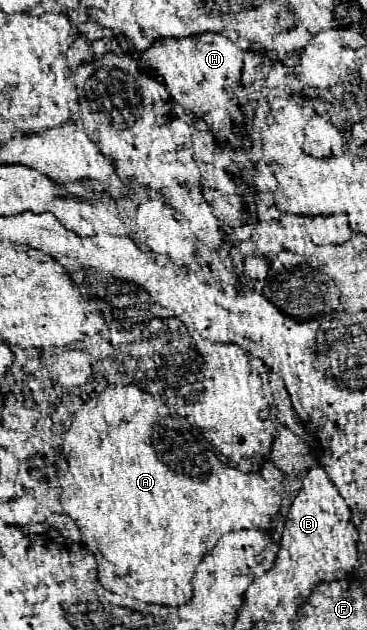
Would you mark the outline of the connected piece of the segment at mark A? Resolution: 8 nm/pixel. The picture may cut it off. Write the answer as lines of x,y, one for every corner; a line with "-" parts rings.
113,385
107,387
103,393
99,393
93,399
87,399
77,415
73,417
69,429
63,435
63,451
67,457
67,471
61,477
61,487
59,487
59,505
65,515
69,515
75,525
79,527
85,547
93,553
93,559
97,563
97,579
103,589
121,593
145,603
155,603
155,605
181,605
191,597
191,575
195,569
197,559
213,545
215,537
227,527
263,527
271,515
277,515
283,505
283,491
273,489
259,473
245,473
233,465
227,465
219,461
219,457
205,447
195,435
191,425
179,417
179,415
159,415
155,401
149,393
143,393
137,385

